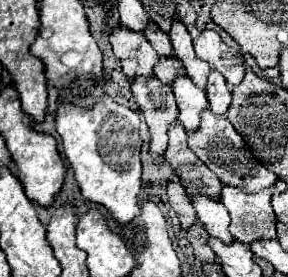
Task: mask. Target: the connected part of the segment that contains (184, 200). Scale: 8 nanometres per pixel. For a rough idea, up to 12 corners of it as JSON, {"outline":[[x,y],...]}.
{"outline":[[176,175],[168,179],[168,199],[182,229],[194,223],[190,195]]}

